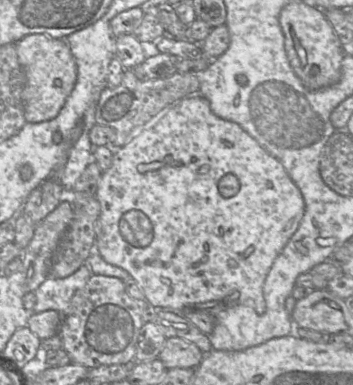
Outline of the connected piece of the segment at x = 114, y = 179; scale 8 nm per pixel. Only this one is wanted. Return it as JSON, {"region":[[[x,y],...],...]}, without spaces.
{"region":[[[200,94],[185,97],[167,107],[149,122],[134,129],[130,140],[119,149],[113,149],[112,164],[102,173],[96,198],[100,215],[96,221],[95,250],[108,263],[126,270],[141,287],[145,299],[155,307],[168,307],[192,313],[213,313],[236,306],[246,305],[261,315],[266,310],[263,285],[276,257],[297,231],[304,216],[305,203],[299,188],[291,180],[282,164],[235,122],[216,116],[209,101]]]}

